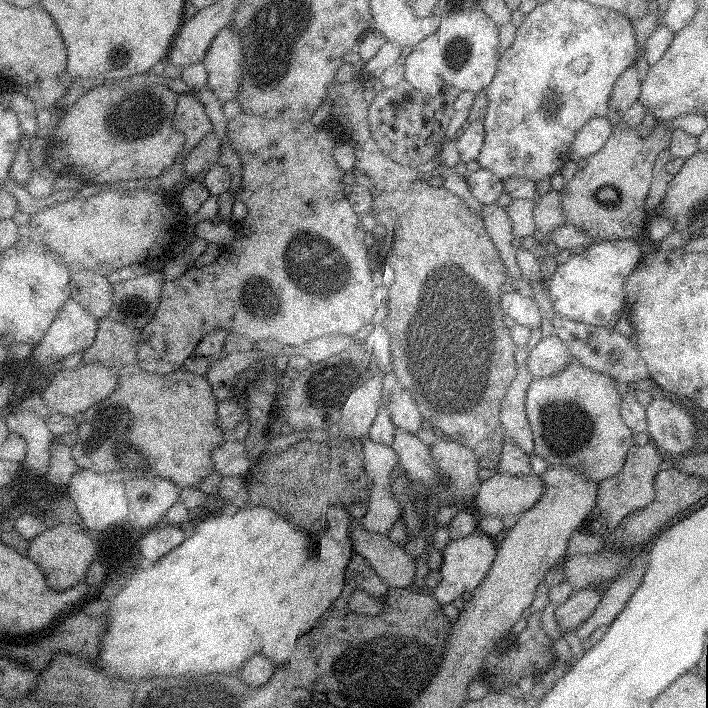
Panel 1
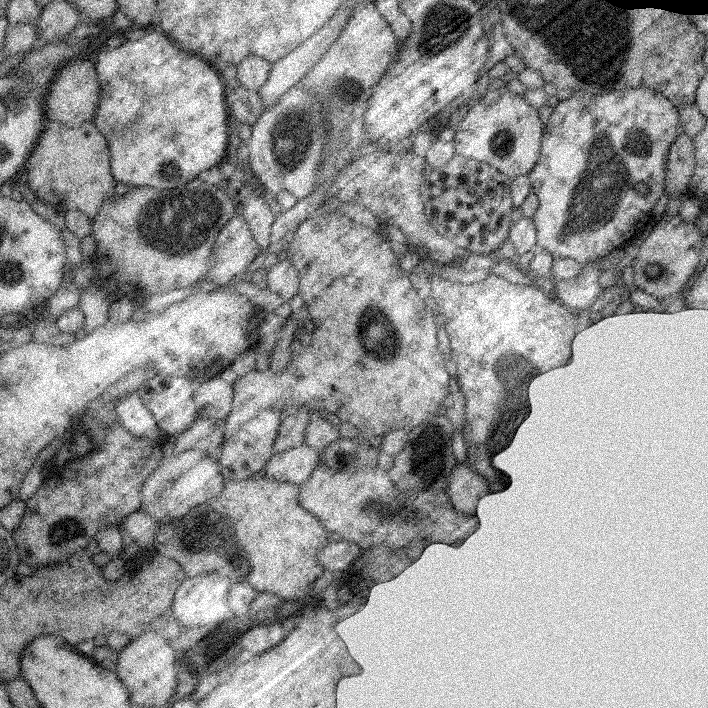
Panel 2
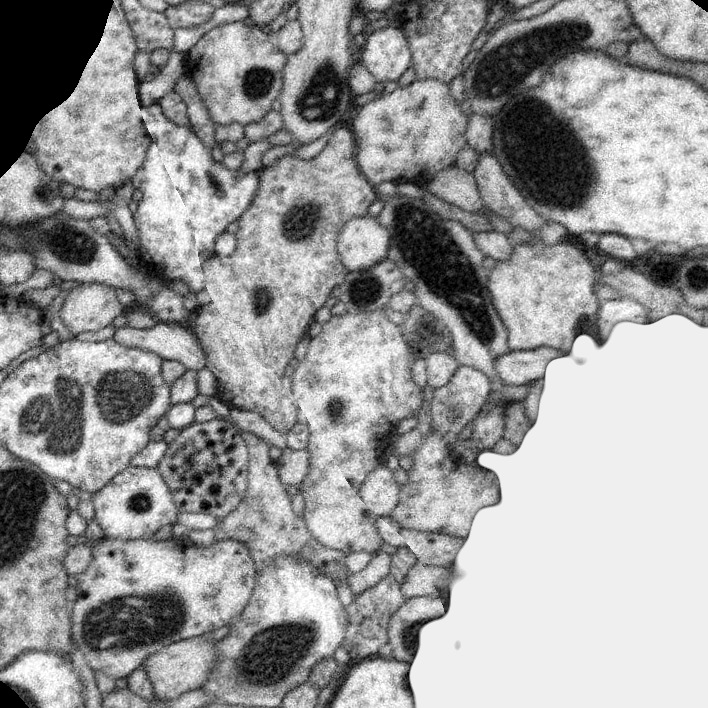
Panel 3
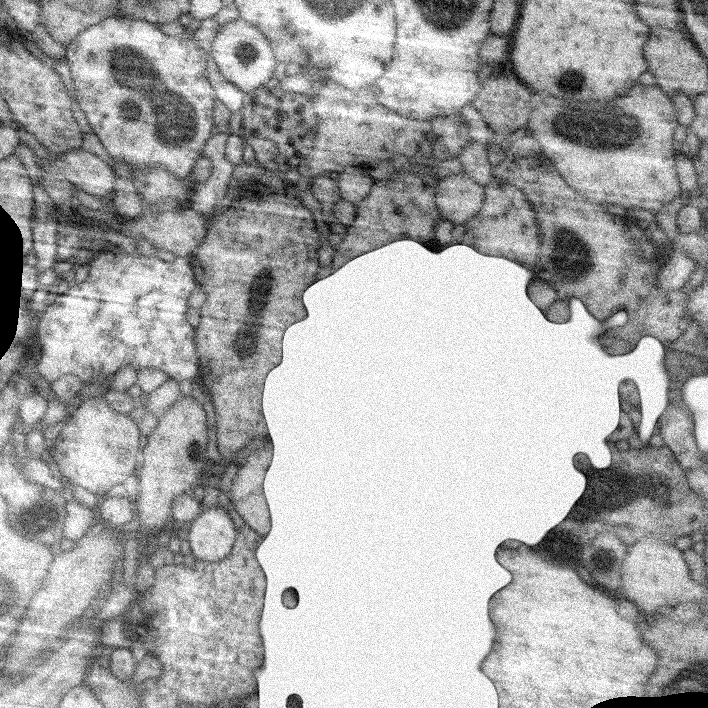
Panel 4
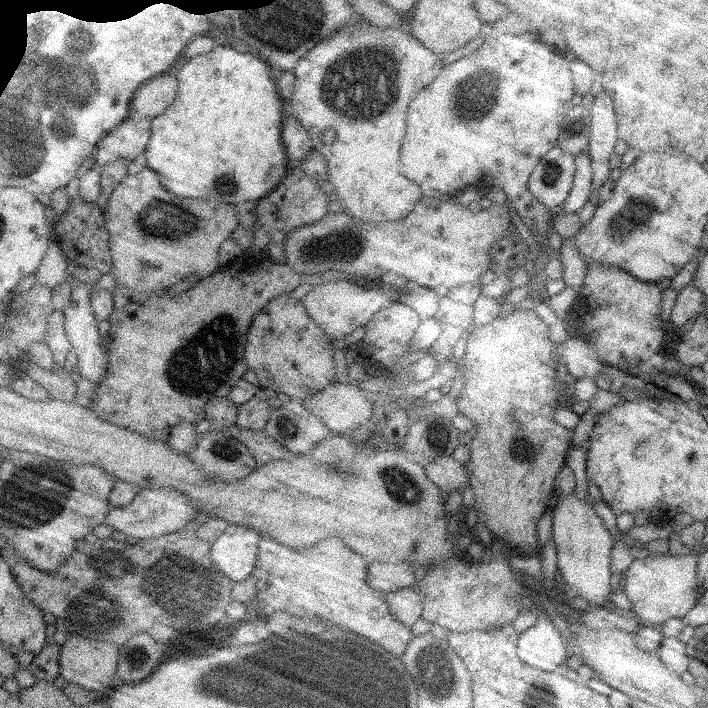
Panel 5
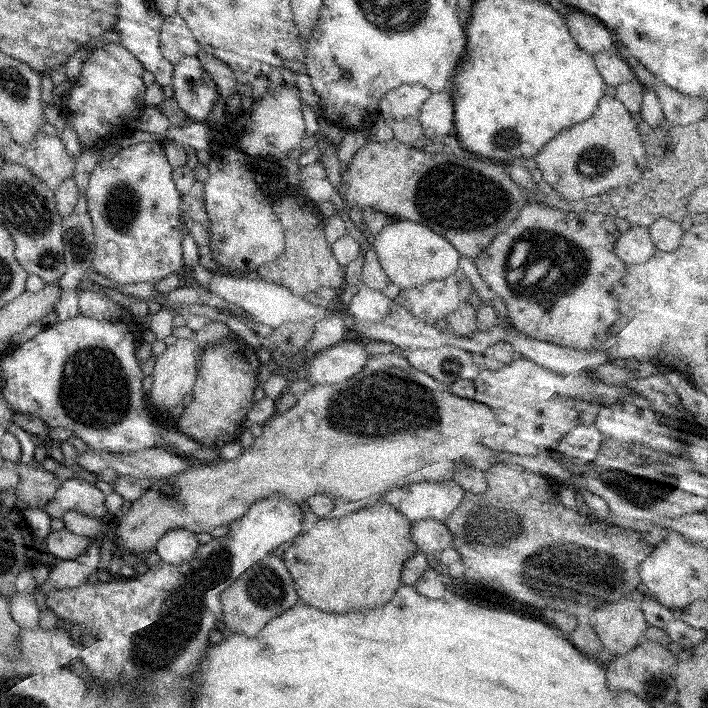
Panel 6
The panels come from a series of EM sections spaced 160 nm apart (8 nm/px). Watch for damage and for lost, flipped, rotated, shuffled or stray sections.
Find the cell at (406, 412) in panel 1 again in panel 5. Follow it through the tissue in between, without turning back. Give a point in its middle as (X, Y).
(448, 474)

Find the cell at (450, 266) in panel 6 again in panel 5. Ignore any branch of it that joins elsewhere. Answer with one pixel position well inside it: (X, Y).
(341, 307)

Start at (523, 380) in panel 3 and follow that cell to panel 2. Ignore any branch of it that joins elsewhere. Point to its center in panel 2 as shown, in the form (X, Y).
(297, 466)

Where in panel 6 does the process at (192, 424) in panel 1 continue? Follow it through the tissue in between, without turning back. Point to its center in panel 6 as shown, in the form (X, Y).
(343, 564)

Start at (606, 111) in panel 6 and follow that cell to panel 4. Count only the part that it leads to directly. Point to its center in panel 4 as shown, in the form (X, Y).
(620, 152)

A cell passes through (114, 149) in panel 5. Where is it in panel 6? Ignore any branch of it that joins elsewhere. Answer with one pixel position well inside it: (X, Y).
(613, 71)

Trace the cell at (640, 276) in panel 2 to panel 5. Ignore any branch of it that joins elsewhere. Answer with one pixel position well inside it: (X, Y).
(689, 301)

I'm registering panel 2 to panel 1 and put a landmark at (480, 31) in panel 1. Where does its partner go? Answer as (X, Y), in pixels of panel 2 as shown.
(519, 123)

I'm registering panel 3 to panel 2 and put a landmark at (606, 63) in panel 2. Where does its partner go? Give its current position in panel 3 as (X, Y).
(12, 497)

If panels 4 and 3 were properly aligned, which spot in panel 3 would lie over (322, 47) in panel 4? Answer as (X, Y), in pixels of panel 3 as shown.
(186, 551)

